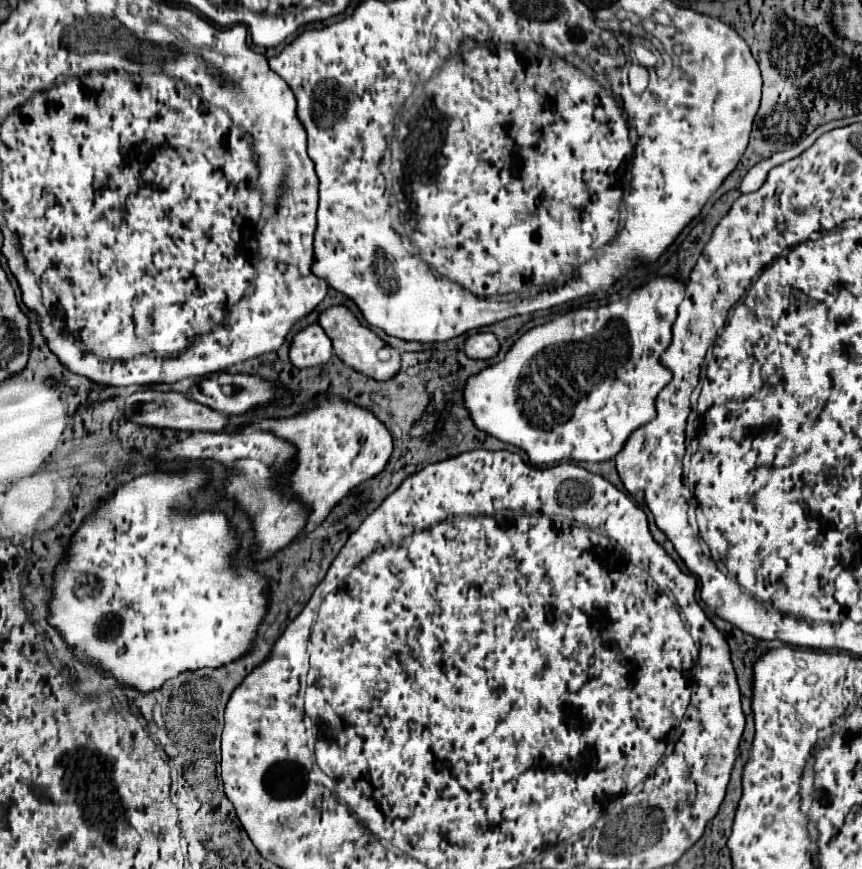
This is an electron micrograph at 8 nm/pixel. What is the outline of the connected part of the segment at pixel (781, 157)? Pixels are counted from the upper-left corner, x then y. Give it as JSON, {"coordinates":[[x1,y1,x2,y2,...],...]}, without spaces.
{"coordinates":[[824,124,824,126,816,128,808,138,804,138,804,140,802,140,800,144,796,144,794,148,790,148,790,150,786,150,786,152,776,152,774,156,770,156,770,158,766,158,766,160,758,162,756,166,752,166,752,168,746,172,746,176,742,178,740,192,742,192,742,194,748,194,748,192,758,190,758,188,762,186,762,182,766,180,768,172,770,172,774,166,778,166,778,164,782,164,782,162,786,162,786,160,790,160,790,158,796,158,796,156,802,154,806,148,810,148,810,146,814,144,814,140,816,140,822,132,832,130,832,128,834,128,834,124]]}

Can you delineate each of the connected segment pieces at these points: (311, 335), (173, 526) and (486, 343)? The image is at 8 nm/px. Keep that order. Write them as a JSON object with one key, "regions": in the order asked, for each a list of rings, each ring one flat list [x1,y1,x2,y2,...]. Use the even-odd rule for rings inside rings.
{"regions":[[[310,324,294,334,290,344,290,360,298,368,326,364,332,356,332,342,318,324]],[[202,470,176,474,176,480,174,480,174,476,172,476,172,480,168,476,160,476,160,472,138,476,136,480,122,486,122,494,110,496,110,500,104,506,100,506,90,518,86,518,86,524,82,524,82,528,78,528,78,536,82,540,78,540,74,536,74,548,70,548,70,556,66,560,62,560,62,564,58,564,58,572,56,572,58,580,54,584,54,600,50,604,50,612,52,612,50,624,60,630,66,644,70,648,74,648,74,654,84,664,94,664,94,666,102,668,104,674,118,678,118,682,122,686,132,686,140,692,150,692,150,690,160,688,166,680,178,676,184,670,198,670,198,668,206,668,206,666,208,668,218,668,218,666,222,666,230,660,236,660,238,656,246,654,252,648,252,640,256,636,256,630,266,616,268,580,262,578,260,574,248,570,248,568,242,568,238,572,230,570,231,556,241,546,240,537,232,530,226,514,222,511,196,514,190,508,190,494,200,490,200,488,194,488,194,486,202,486,206,482,208,480,206,480]],[[472,332,464,342,466,356,470,358,492,358,500,350,500,342,492,332]]]}

